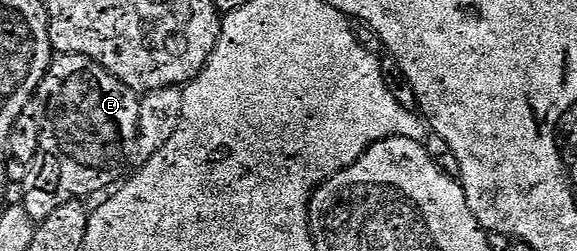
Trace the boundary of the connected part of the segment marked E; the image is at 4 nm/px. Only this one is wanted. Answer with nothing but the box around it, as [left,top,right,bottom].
[21,52,140,222]

